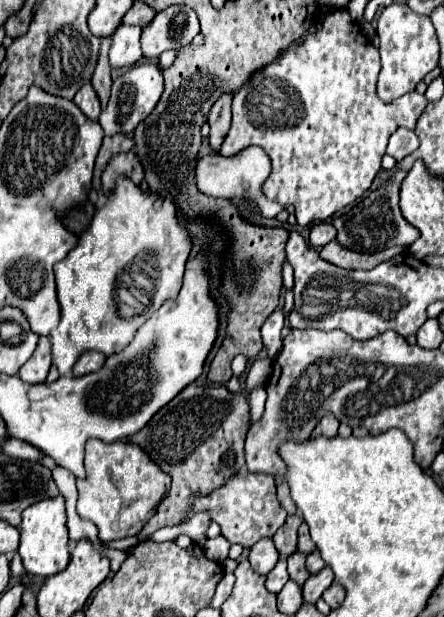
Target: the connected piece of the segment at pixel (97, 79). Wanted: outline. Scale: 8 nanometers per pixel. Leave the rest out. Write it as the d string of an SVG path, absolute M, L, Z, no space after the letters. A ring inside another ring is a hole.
M101 38L101 52L99 52L99 60L97 60L97 66L95 66L95 72L91 78L91 84L97 92L103 108L105 108L105 104L109 100L109 92L111 92L111 66L109 66L109 58L107 58L109 44L111 44L109 38Z

